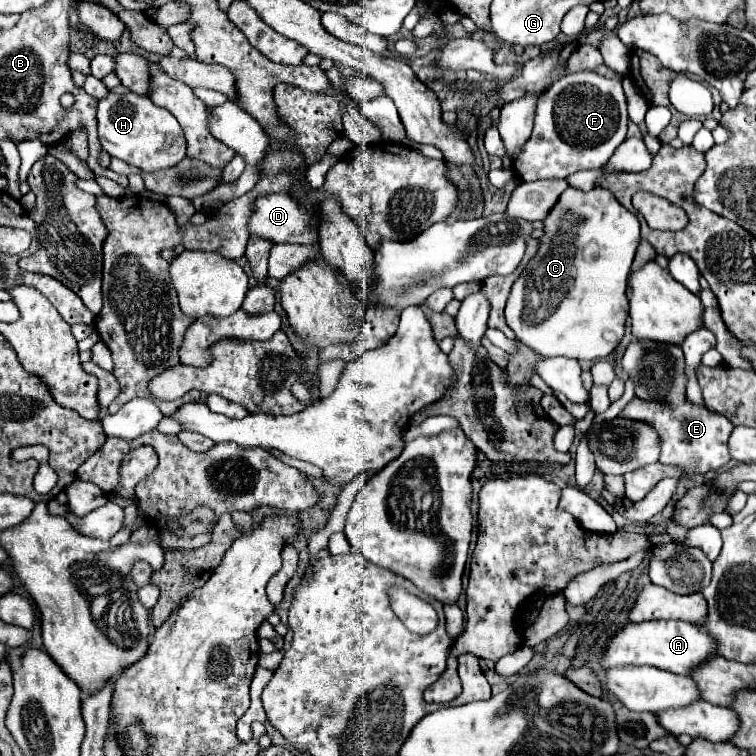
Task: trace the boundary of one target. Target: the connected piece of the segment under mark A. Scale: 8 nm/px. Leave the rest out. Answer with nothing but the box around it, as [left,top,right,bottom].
[599,620,715,674]

